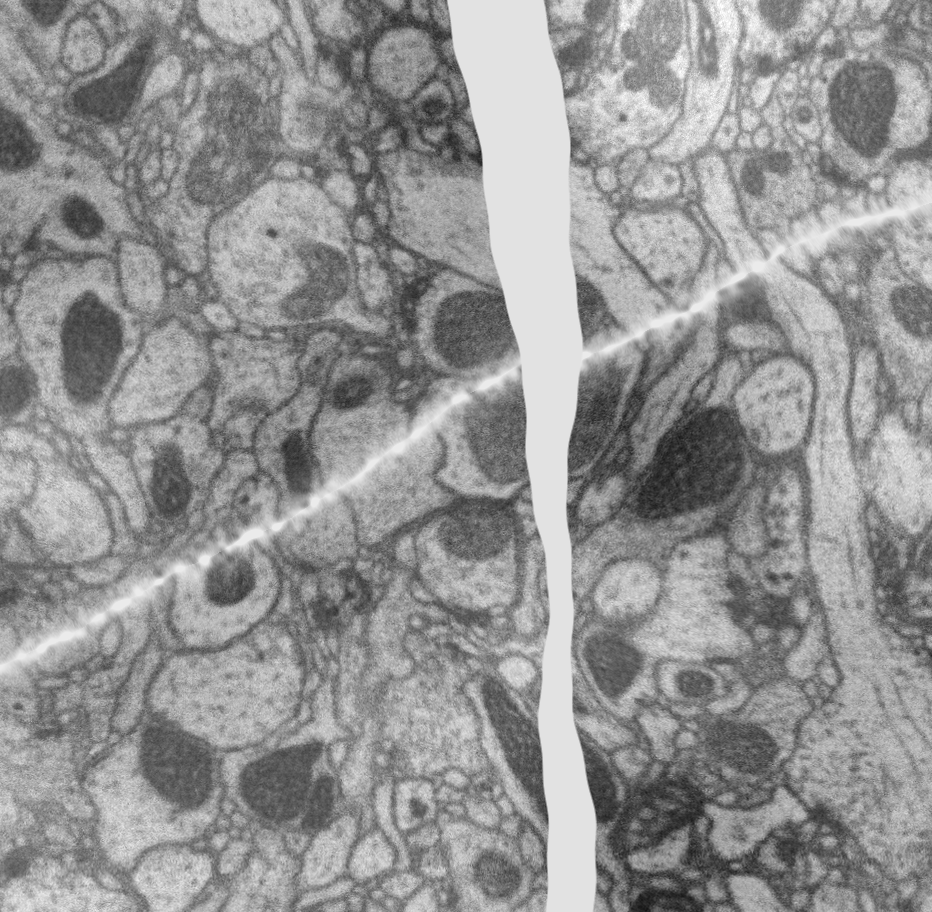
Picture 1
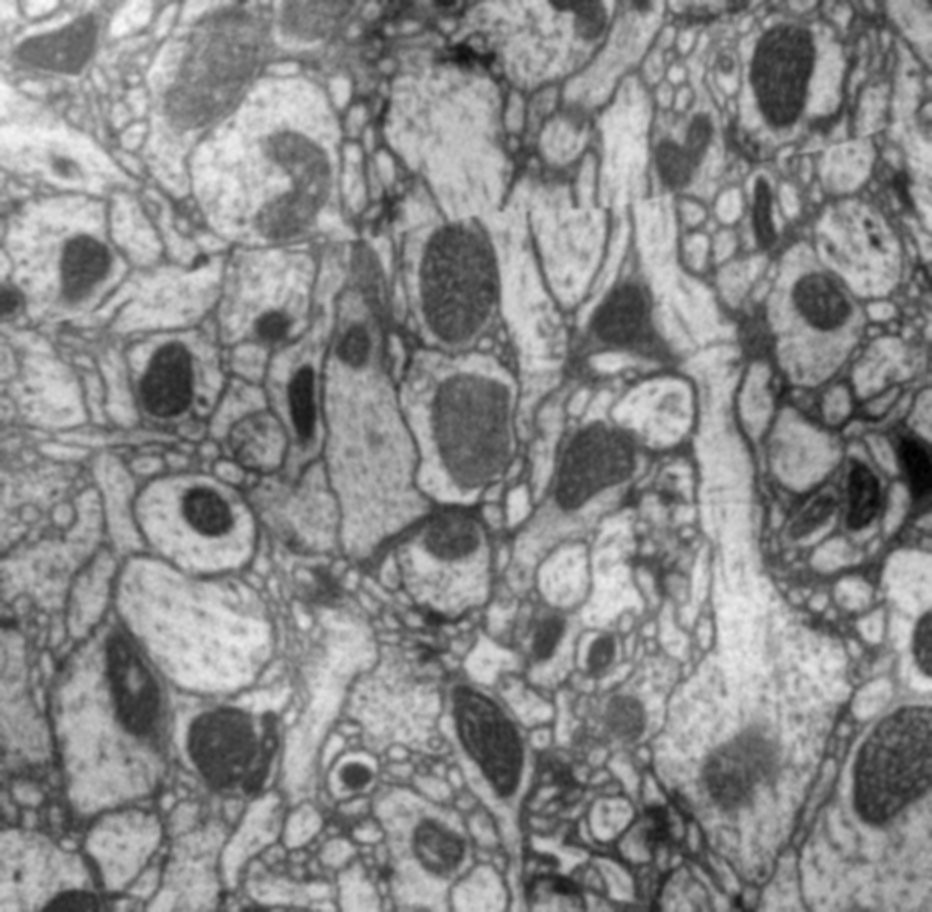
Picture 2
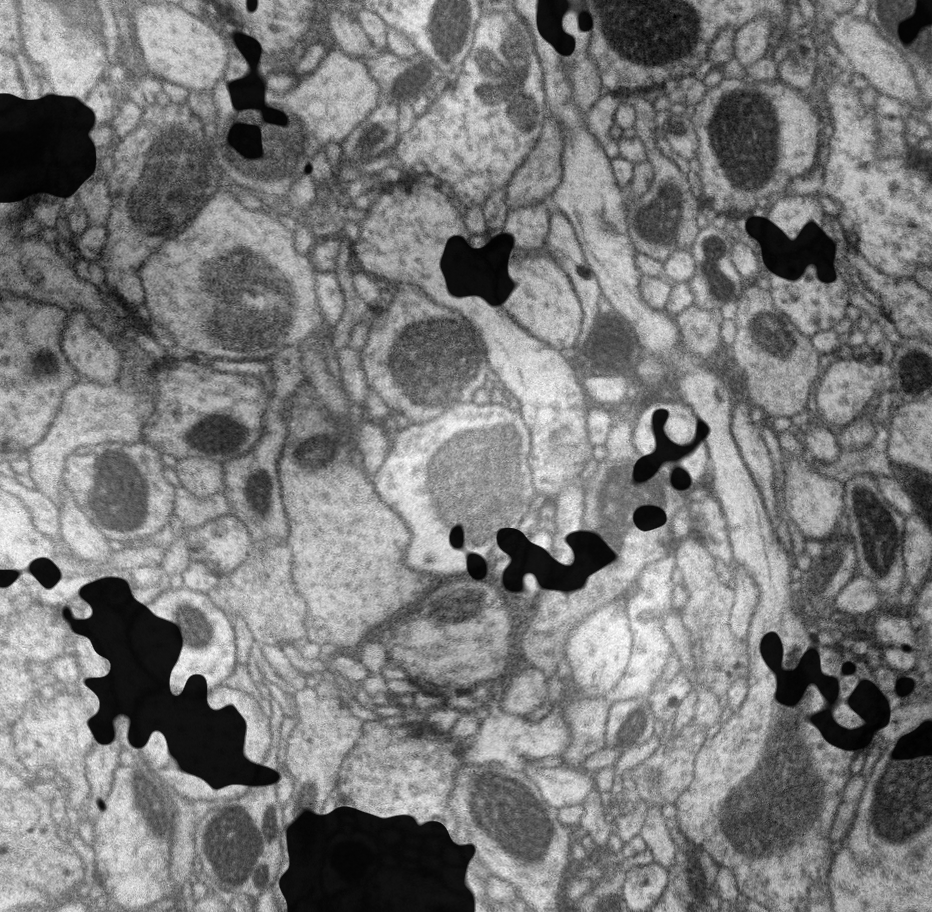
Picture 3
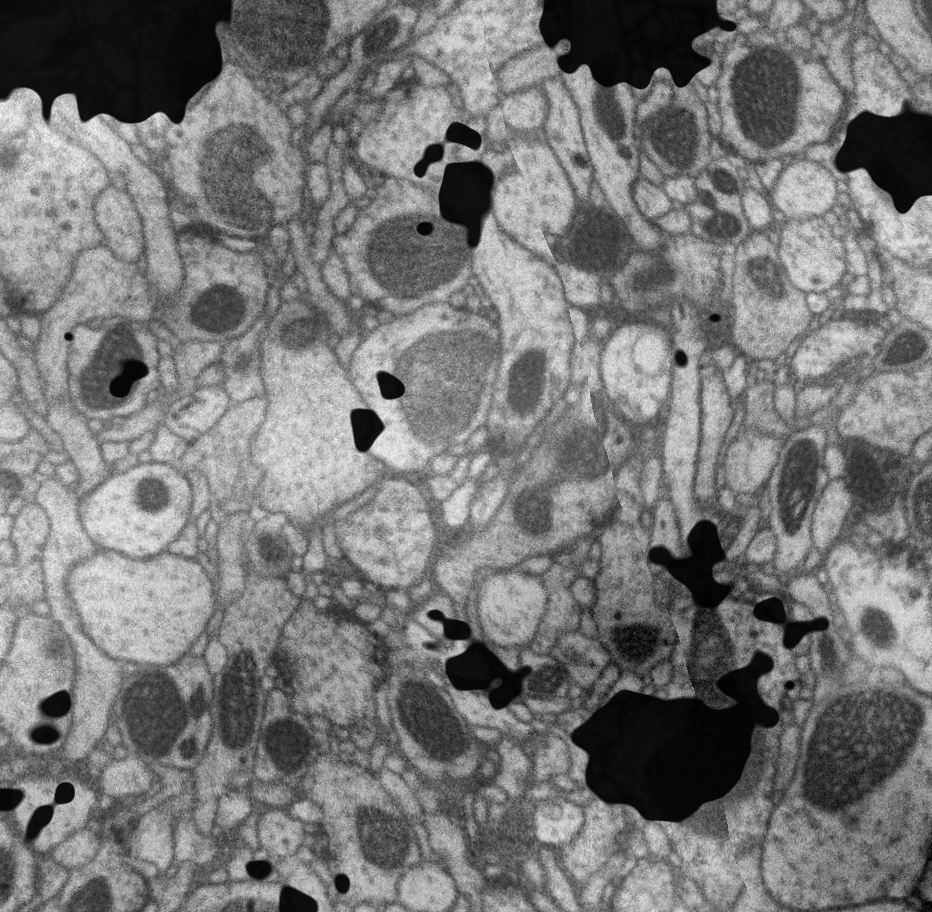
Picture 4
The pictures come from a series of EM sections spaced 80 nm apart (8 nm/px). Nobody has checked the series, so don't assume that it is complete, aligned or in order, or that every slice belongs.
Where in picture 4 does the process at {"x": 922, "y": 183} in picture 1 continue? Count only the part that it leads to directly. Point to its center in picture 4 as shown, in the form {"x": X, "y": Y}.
{"x": 806, "y": 190}

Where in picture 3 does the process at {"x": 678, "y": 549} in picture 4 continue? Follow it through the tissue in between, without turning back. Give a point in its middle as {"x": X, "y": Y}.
{"x": 747, "y": 592}

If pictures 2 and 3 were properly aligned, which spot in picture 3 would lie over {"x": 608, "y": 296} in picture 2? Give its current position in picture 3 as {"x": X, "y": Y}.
{"x": 595, "y": 331}

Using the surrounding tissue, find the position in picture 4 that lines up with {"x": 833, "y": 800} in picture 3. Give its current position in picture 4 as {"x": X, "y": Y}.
{"x": 766, "y": 753}

